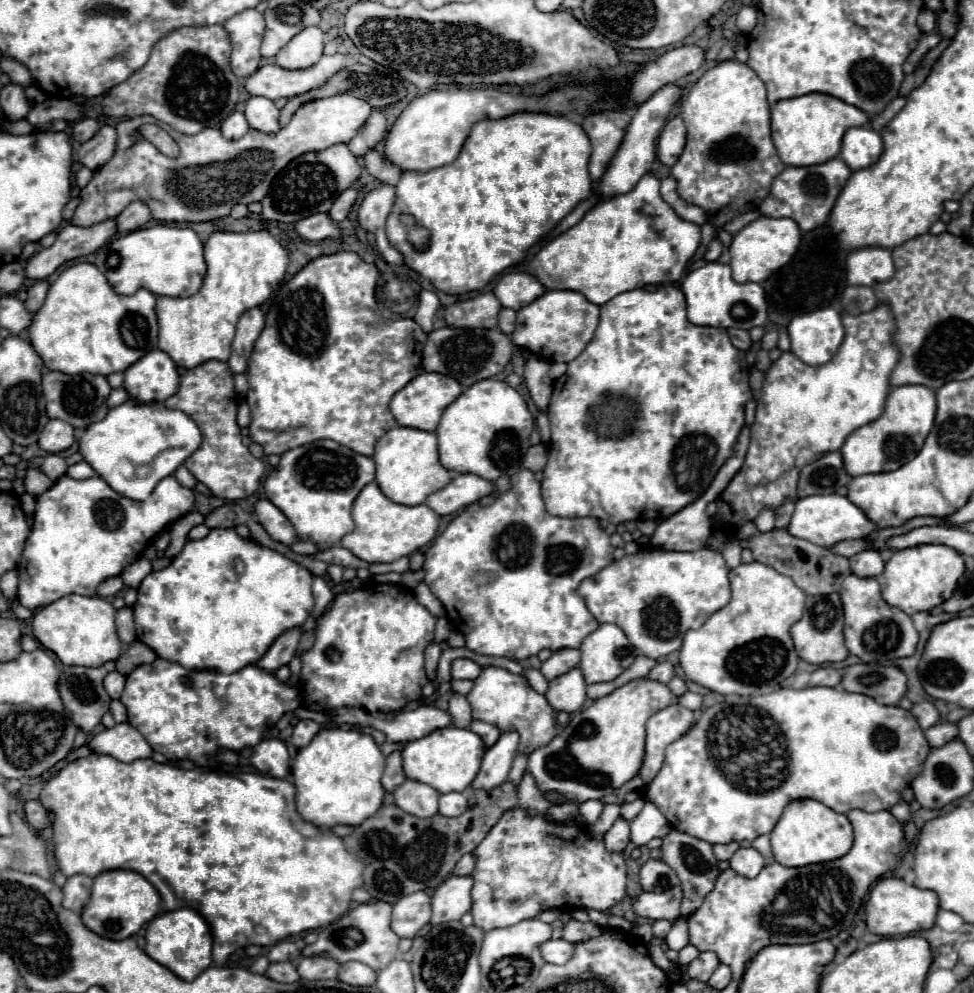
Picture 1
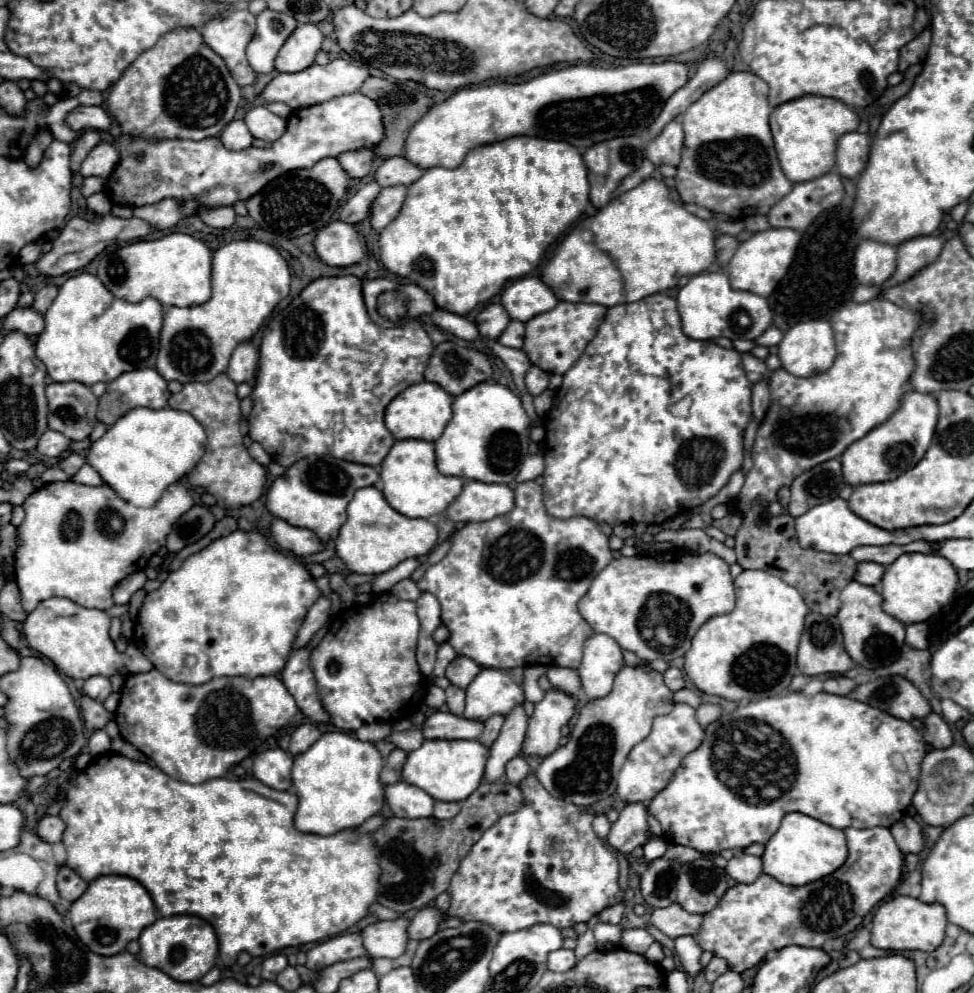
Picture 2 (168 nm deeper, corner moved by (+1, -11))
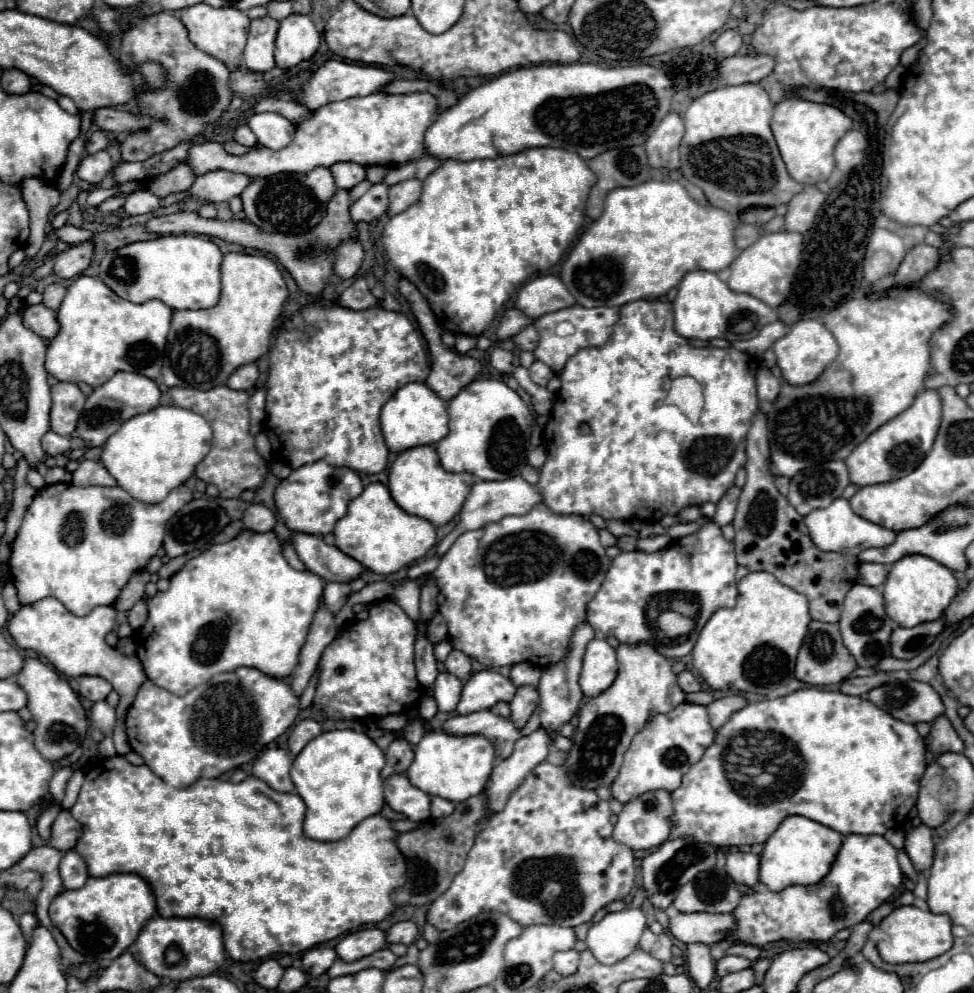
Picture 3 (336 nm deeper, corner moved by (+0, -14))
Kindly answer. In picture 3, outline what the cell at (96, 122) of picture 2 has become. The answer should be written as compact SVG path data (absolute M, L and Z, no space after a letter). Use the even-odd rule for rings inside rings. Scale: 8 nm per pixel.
M98 108L92 112L92 118L94 118L94 124L104 132L134 132L150 124L150 118L134 116L114 108Z

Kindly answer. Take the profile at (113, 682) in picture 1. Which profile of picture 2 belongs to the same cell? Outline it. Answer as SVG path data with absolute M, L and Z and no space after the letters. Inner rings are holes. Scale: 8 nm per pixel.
M101 675L89 677L89 679L83 683L81 693L101 703L101 701L105 701L105 699L111 695L111 681L109 681L107 677L101 677Z

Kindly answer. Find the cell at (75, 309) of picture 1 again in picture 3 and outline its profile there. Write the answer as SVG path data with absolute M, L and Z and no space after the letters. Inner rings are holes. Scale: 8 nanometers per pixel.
M82 274L68 286L56 318L60 332L50 340L46 352L46 370L56 380L74 384L86 382L96 388L120 370L154 380L160 376L166 334L172 318L172 308L160 300L132 304L118 298L100 278Z

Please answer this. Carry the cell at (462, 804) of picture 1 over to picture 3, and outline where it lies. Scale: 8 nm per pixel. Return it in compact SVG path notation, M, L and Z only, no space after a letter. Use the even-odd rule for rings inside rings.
M432 798L432 818L450 816L450 812L454 812L454 804L452 804L450 800L444 800L444 798Z

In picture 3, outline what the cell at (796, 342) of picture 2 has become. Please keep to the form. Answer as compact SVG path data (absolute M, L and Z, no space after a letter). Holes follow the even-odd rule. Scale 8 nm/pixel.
M800 320L798 324L792 326L792 330L786 336L782 336L780 340L774 342L772 350L776 354L776 360L782 370L784 380L798 386L798 384L810 384L822 374L822 370L836 358L838 344L836 344L832 332L822 322Z

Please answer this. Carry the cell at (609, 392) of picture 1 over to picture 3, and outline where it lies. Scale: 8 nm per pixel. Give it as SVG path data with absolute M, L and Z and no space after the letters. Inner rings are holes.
M636 300L630 304L624 304L620 308L620 318L618 324L614 324L614 332L610 336L610 340L600 346L600 348L584 348L578 354L574 354L562 374L558 376L562 382L562 388L556 396L554 408L552 408L552 416L544 428L544 446L548 450L548 460L542 466L542 474L540 474L540 482L538 482L538 492L542 494L544 504L554 512L554 514L576 514L576 516L590 516L590 514L598 514L604 520L624 520L624 522L660 522L664 516L676 516L680 510L688 508L688 506L702 506L706 502L718 502L728 488L734 486L736 480L736 472L740 466L746 464L746 434L750 428L750 422L754 418L754 414L758 412L758 398L756 398L756 370L758 370L758 360L748 356L746 352L740 352L736 348L694 348L684 336L676 334L674 330L674 310L672 310L672 302L668 300ZM674 376L692 376L694 380L698 380L702 384L702 392L704 392L704 412L700 416L700 420L696 424L690 424L690 420L686 420L682 414L672 414L674 410L664 410L658 404L658 400L662 400L662 396L666 396L666 390L670 388L670 380L674 380Z

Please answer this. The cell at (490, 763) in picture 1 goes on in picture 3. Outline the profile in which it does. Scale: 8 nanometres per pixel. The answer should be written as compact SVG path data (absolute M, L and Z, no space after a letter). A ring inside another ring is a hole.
M528 686L518 688L514 700L510 702L510 710L512 710L510 720L514 722L516 728L524 728L526 726L526 722L530 720L534 708L538 706L538 702L540 702L538 700L538 690L528 688Z

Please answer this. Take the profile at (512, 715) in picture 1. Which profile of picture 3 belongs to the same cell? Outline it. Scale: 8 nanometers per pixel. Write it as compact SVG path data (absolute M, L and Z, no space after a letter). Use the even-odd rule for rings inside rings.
M496 670L476 672L464 682L456 712L466 716L472 712L488 710L498 702L510 702L514 698L514 692L516 686Z

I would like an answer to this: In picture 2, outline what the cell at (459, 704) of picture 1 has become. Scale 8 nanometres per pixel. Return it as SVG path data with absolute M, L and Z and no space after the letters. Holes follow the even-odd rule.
M449 685L445 689L445 695L447 695L447 707L451 713L455 715L463 715L463 707L465 707L465 691L461 687L455 687L455 685Z

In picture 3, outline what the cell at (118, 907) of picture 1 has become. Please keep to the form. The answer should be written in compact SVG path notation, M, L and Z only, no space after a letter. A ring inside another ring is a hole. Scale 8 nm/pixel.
M110 874L104 878L90 876L80 890L64 890L50 904L50 918L70 946L102 964L110 964L118 958L138 938L138 932L154 914L154 894L148 882L136 874Z

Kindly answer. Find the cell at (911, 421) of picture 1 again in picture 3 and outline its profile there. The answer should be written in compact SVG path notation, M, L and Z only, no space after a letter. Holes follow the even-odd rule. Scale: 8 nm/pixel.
M924 390L916 396L916 400L908 410L898 414L894 420L888 420L882 428L872 432L862 444L854 448L854 452L846 458L850 482L856 486L872 486L880 482L898 480L910 474L930 452L938 426L940 426L940 396L936 390Z

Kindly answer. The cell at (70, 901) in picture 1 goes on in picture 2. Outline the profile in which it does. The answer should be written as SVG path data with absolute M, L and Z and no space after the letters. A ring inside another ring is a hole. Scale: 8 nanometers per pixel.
M61 865L59 875L57 875L57 889L59 889L63 899L75 901L77 897L81 897L81 893L85 893L87 883L71 867Z

